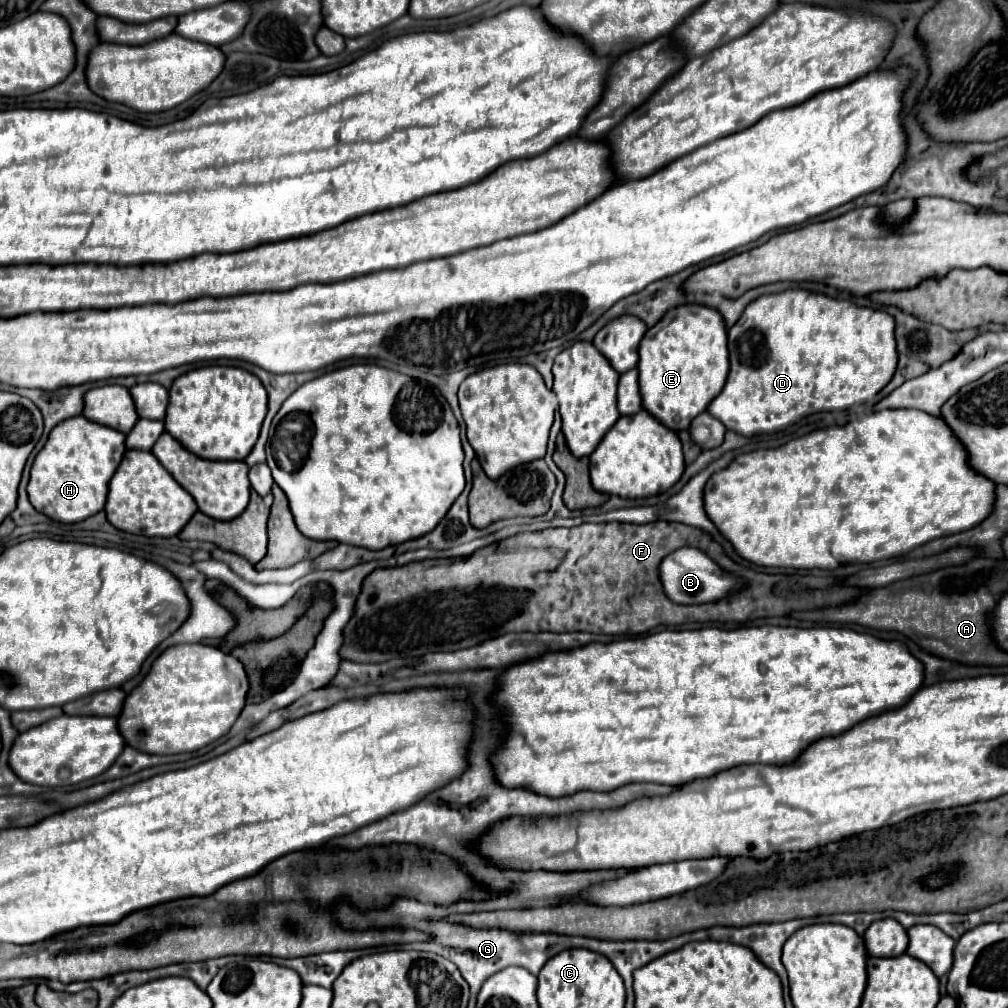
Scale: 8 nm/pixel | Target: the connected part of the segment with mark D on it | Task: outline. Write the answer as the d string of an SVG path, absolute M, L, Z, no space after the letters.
M802 289L762 295L748 303L742 317L728 331L728 349L728 381L706 411L726 429L744 437L782 431L812 413L838 411L866 403L892 379L898 361L894 321L888 313L856 307L848 301L836 301Z

